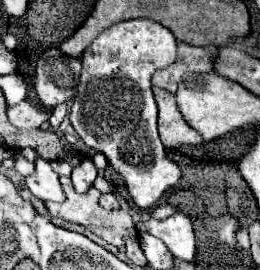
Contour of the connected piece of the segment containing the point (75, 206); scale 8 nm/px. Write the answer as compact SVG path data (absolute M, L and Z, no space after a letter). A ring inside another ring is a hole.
M61 176L61 186L63 186L63 192L65 192L65 200L63 202L45 202L45 208L51 212L51 216L59 216L63 220L69 220L69 222L77 222L81 226L85 226L87 230L91 230L93 234L101 236L105 242L121 248L123 246L123 238L125 236L131 236L131 238L137 238L137 230L133 226L133 220L131 220L131 214L123 208L117 208L117 210L103 210L99 208L97 200L101 196L99 190L95 188L89 188L85 194L77 194L71 186L71 178L69 176Z

